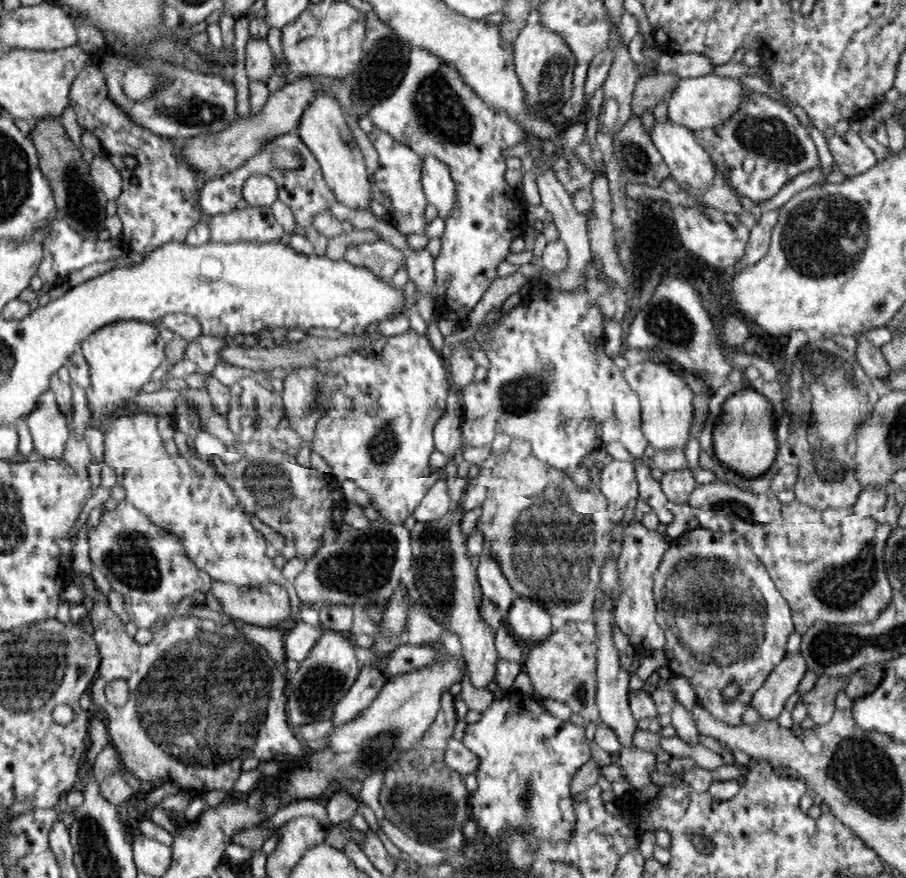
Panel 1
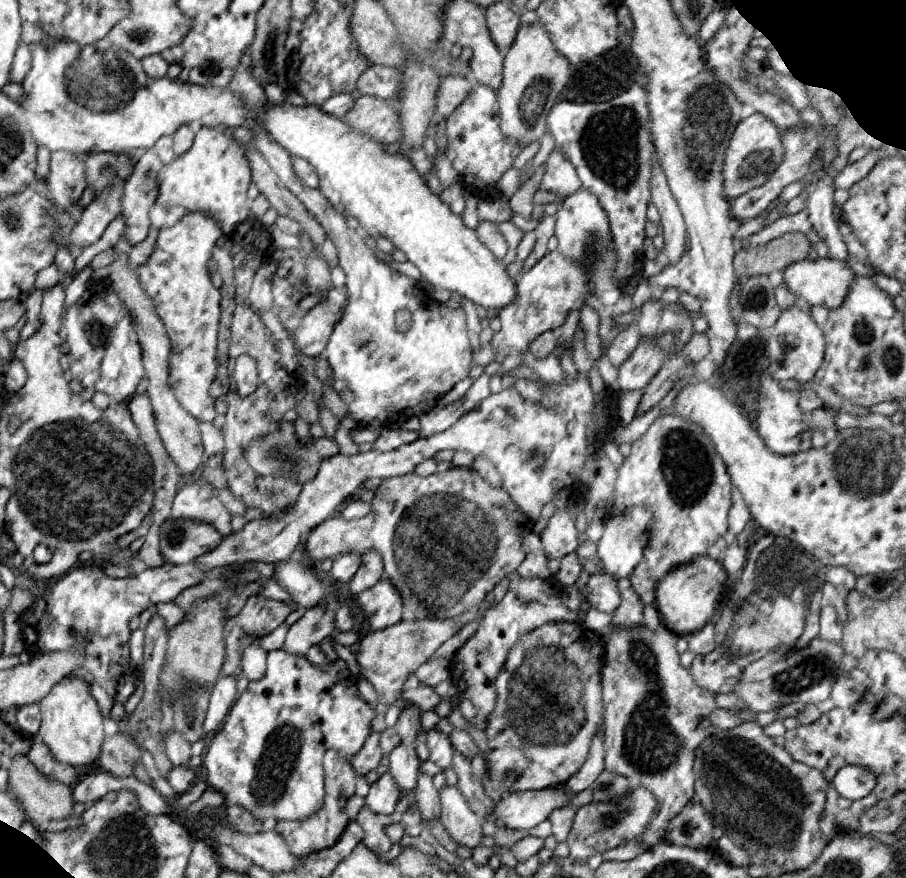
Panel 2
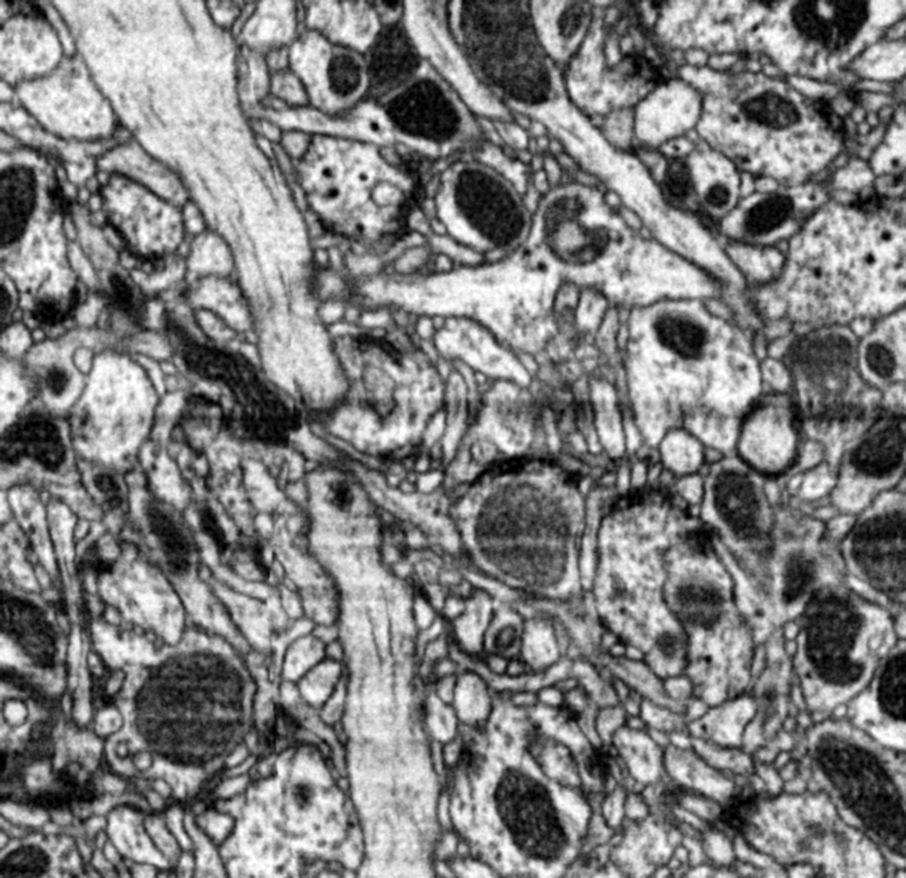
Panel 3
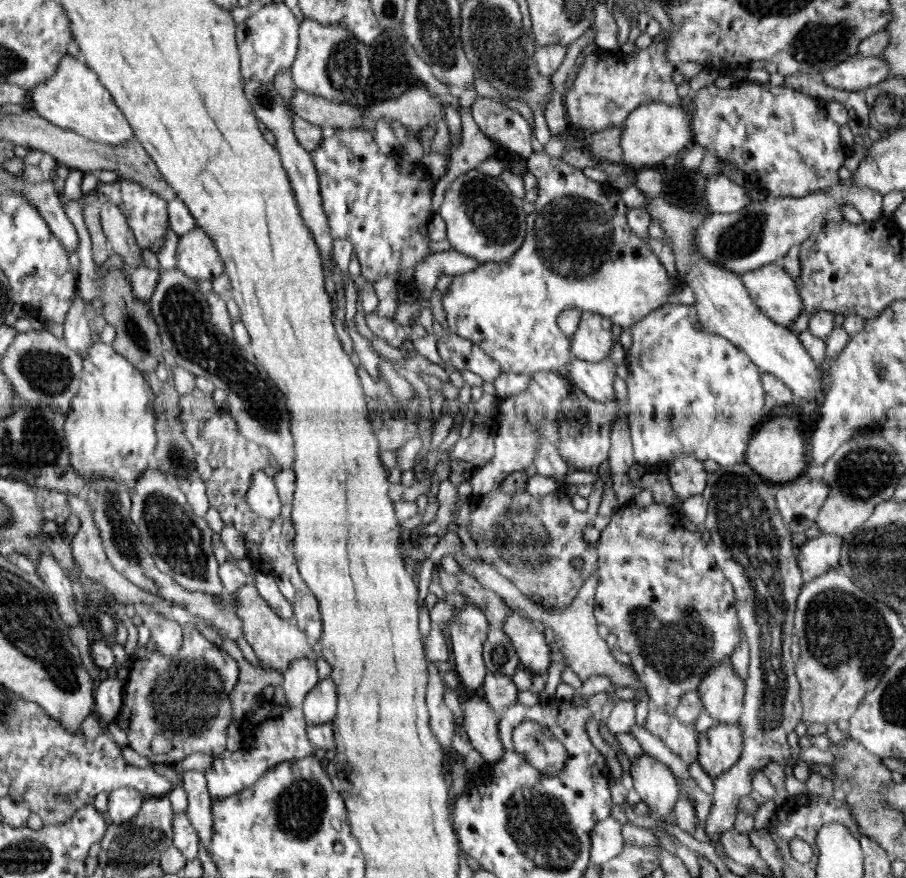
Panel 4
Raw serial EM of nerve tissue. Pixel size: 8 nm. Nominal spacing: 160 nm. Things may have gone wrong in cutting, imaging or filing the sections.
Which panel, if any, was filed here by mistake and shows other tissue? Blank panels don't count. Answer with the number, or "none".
none

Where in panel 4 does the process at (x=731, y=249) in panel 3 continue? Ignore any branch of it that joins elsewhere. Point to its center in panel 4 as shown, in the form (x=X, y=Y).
(x=775, y=292)

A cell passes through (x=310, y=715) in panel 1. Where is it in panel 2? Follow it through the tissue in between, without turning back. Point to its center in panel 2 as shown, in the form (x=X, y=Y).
(x=183, y=542)

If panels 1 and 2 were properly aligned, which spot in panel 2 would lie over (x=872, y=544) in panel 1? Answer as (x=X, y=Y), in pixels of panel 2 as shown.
(x=713, y=738)

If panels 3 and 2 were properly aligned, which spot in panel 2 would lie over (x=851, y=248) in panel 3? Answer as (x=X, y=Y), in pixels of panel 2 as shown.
(x=869, y=497)

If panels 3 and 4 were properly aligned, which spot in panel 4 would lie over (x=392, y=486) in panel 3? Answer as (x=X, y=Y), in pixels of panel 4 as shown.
(x=392, y=495)

